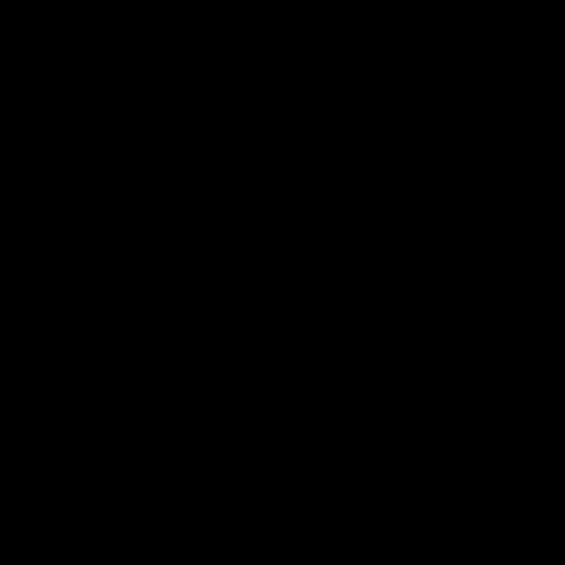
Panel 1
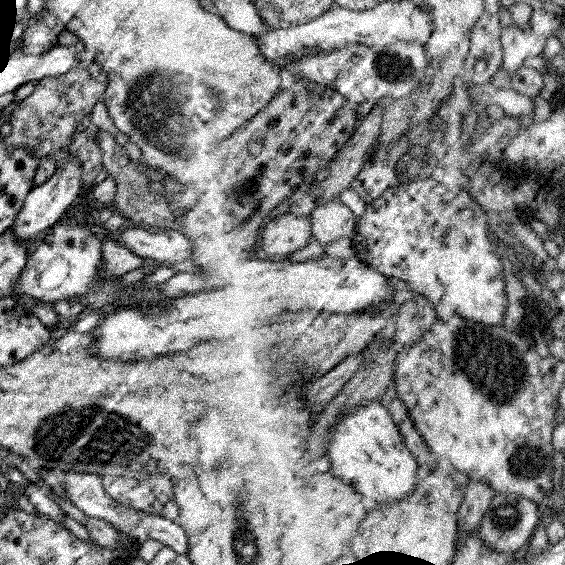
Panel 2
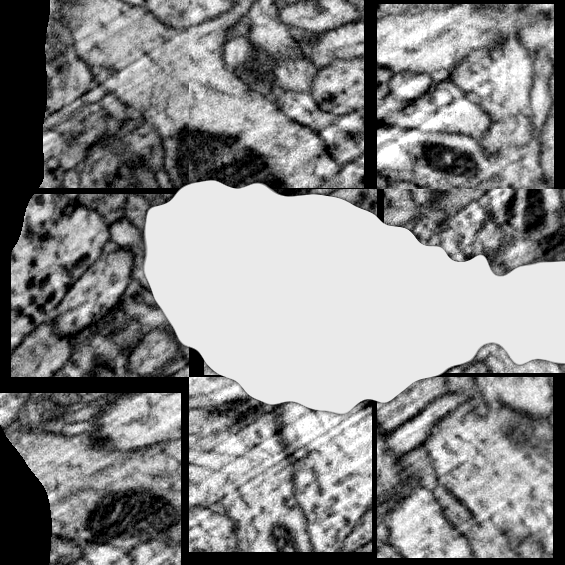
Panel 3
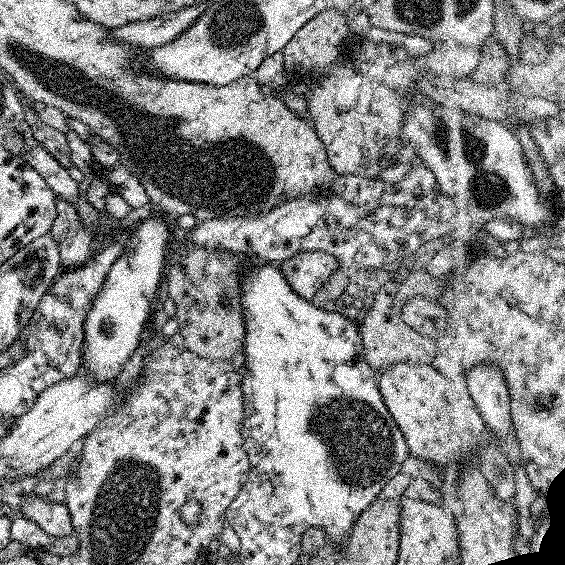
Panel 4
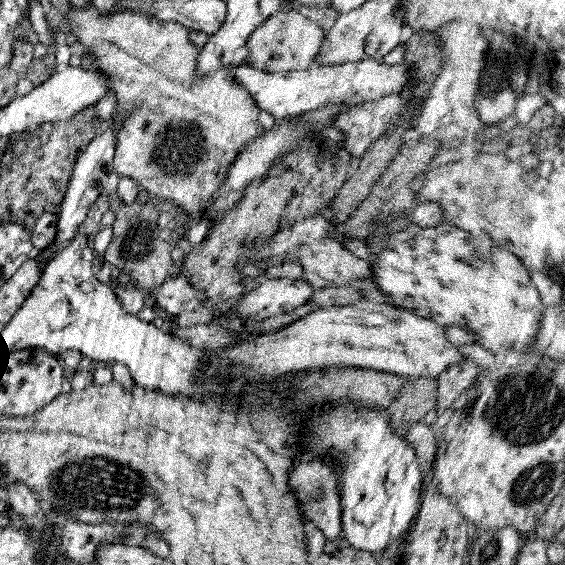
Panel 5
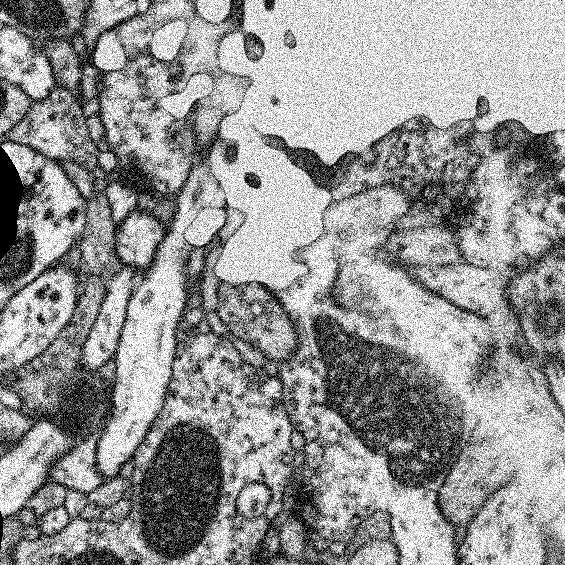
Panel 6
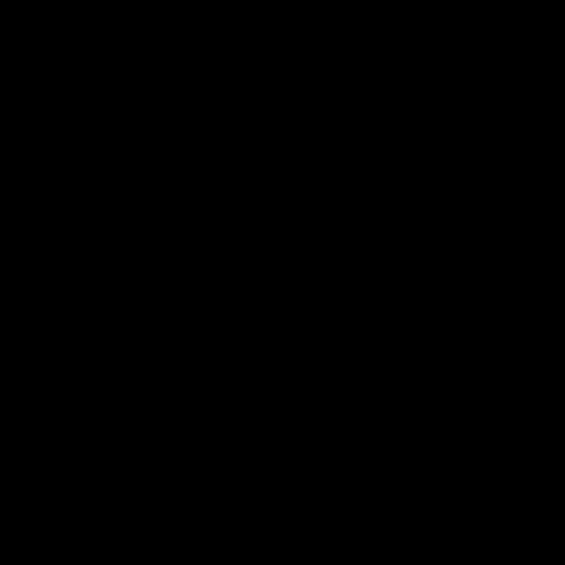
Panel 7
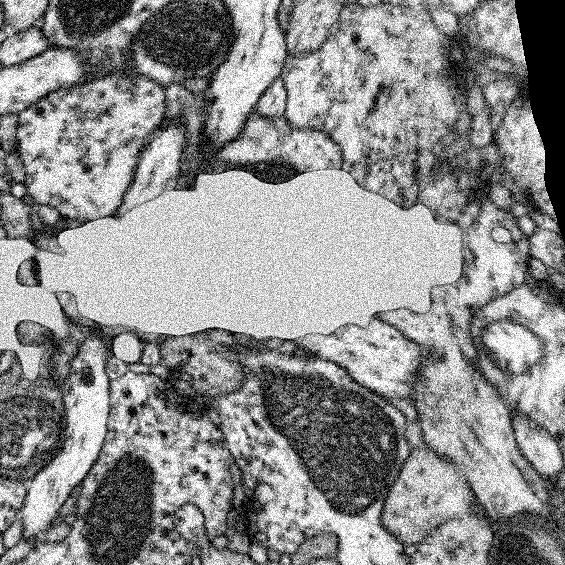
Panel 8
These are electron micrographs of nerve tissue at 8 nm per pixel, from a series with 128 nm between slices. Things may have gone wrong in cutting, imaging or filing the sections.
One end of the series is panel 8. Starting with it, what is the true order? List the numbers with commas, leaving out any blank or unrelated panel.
8, 6, 4, 3, 2, 5

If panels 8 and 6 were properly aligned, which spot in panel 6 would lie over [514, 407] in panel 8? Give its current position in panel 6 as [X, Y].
[563, 376]

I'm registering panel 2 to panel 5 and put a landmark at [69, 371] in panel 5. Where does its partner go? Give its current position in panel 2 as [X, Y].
[60, 329]

